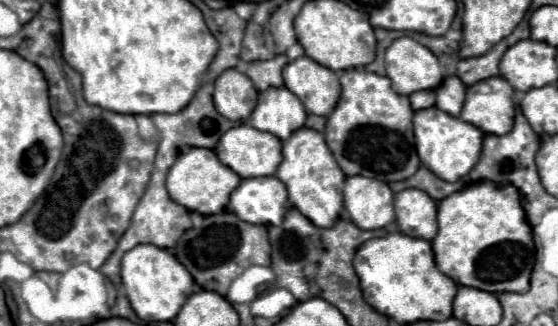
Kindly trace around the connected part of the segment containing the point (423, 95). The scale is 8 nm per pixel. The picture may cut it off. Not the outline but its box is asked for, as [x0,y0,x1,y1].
[409,90,435,110]

